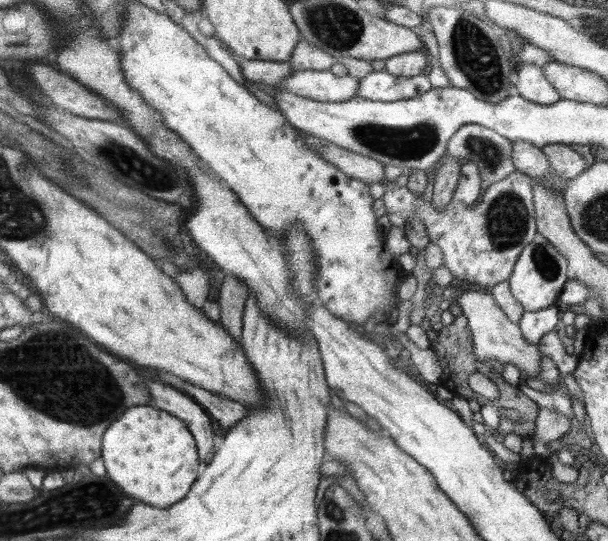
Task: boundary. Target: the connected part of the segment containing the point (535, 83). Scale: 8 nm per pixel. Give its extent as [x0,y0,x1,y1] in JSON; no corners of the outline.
[515,63,561,105]

